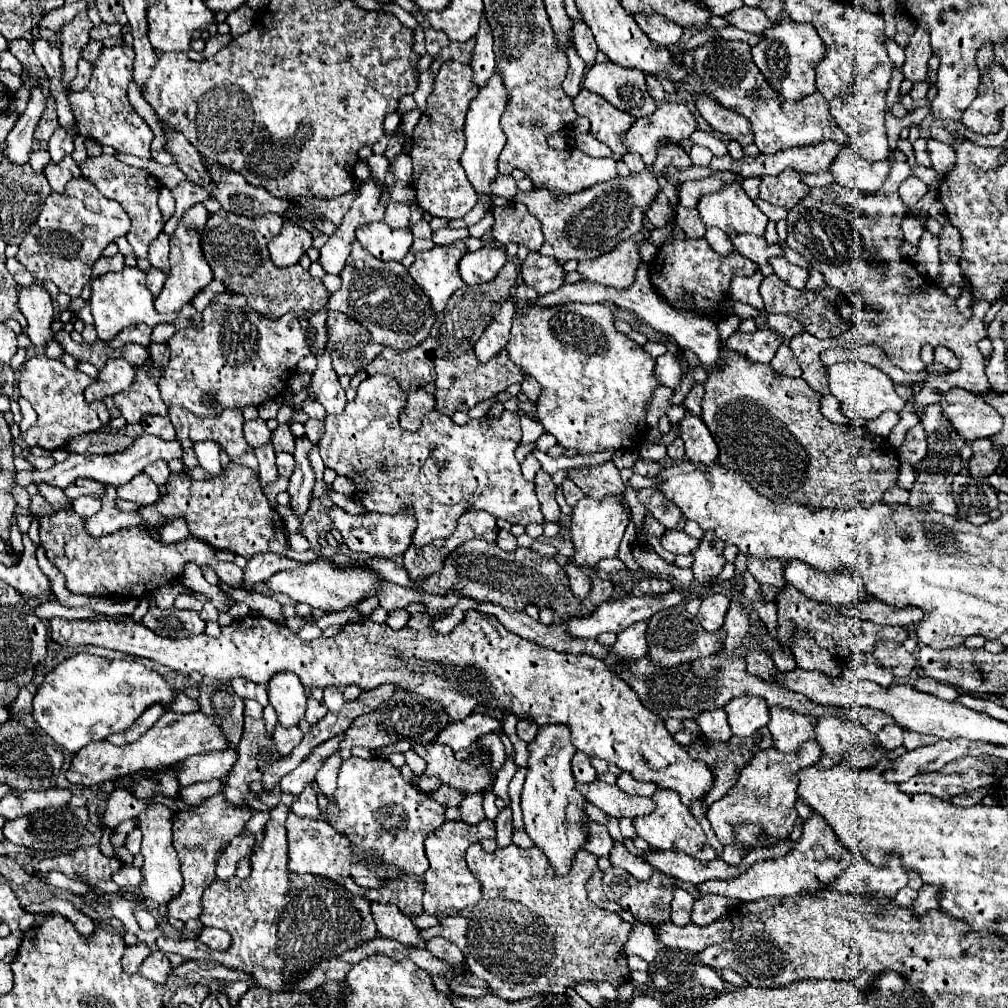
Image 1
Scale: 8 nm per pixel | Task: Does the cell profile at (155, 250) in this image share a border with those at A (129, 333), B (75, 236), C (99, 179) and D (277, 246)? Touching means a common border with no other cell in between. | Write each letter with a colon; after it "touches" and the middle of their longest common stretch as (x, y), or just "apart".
A: apart
B: apart
C: touches (150, 243)
D: apart

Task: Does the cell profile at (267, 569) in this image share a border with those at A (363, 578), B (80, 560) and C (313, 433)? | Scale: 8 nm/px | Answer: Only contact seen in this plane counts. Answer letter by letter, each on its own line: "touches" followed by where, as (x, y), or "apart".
A: touches (281, 571)
B: touches (242, 577)
C: apart

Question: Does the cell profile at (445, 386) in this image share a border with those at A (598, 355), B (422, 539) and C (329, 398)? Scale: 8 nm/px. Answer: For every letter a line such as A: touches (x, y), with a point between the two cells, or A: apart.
A: touches (514, 363)
B: touches (442, 413)
C: apart

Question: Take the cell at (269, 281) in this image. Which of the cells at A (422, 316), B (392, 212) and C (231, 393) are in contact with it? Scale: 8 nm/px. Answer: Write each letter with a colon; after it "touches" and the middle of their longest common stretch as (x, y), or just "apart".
A: touches (328, 301)
B: apart
C: touches (260, 313)

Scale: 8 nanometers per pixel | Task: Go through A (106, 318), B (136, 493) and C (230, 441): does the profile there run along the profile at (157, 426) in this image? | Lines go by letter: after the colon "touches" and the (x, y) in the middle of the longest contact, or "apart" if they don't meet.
A: apart
B: apart
C: touches (173, 426)

